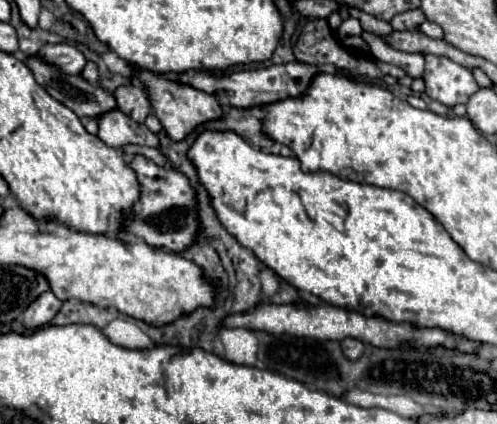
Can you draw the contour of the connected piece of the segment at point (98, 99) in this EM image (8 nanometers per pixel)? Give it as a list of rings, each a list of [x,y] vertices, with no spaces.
[[[37,56],[27,58],[35,80],[63,106],[73,110],[79,118],[101,118],[103,114],[117,110],[117,100],[113,92],[101,88],[99,84],[89,84],[81,76],[69,76],[59,72],[55,66],[47,66]]]

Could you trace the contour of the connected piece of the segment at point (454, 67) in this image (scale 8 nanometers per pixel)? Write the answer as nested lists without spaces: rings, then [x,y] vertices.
[[[425,54],[425,60],[425,94],[433,100],[453,108],[455,104],[467,104],[469,96],[481,88],[469,68],[435,54]]]

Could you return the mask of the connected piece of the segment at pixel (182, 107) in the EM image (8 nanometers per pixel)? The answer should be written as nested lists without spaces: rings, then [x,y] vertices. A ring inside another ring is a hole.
[[[139,70],[139,78],[143,80],[143,84],[149,90],[153,114],[161,120],[167,136],[171,140],[175,140],[175,142],[181,142],[187,134],[191,134],[203,122],[223,118],[223,108],[217,102],[217,98],[211,96],[211,94],[205,94],[205,92],[201,92],[197,88],[191,88],[191,86],[183,86],[183,84],[179,84],[175,80],[169,80],[169,78],[159,76],[159,74],[151,74],[147,70]]]

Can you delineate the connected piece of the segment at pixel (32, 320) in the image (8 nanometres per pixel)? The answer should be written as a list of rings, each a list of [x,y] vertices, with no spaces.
[[[49,290],[47,294],[41,294],[25,312],[23,312],[23,326],[27,330],[35,330],[41,328],[45,324],[49,324],[53,320],[53,316],[59,312],[61,308],[61,300]]]

